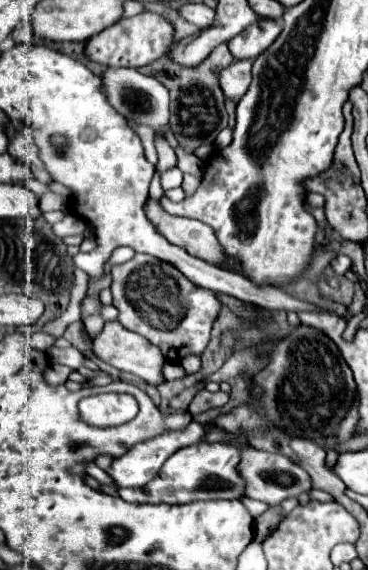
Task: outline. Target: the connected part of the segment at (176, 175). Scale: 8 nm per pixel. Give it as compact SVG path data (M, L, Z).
M175 167L161 174L161 178L162 189L167 191L181 186L183 173Z

